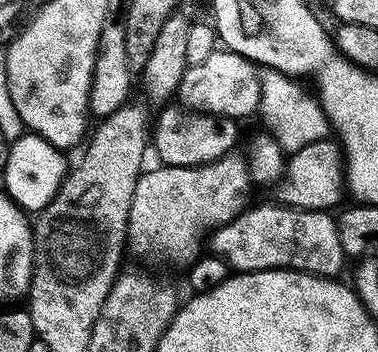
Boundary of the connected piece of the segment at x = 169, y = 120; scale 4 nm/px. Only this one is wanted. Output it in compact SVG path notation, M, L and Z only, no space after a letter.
M184 106L162 109L159 121L153 124L153 152L160 156L163 164L173 166L197 166L220 160L228 155L239 140L240 126L228 116L211 115L206 111L192 111Z

